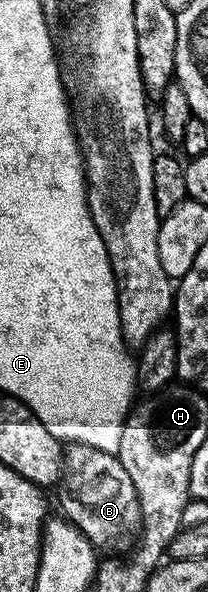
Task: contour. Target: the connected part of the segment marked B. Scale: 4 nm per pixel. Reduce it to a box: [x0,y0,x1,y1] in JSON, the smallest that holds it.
[58,442,141,551]

